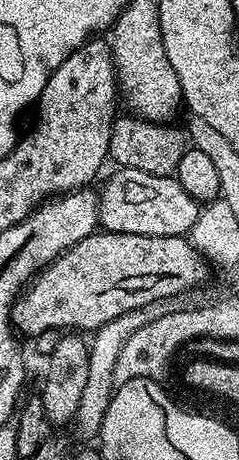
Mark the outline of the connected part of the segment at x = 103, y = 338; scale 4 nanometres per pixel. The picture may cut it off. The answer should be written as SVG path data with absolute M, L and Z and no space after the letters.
M159 303L143 307L141 310L130 310L129 313L123 313L121 317L114 318L113 321L107 322L94 332L89 345L89 377L86 378L85 393L81 396L80 407L77 409L73 420L73 427L79 430L81 438L94 440L105 421L105 409L109 409L109 401L117 386L112 381L111 374L115 368L117 357L119 357L119 351L121 351L126 339L147 322L151 322L163 314L164 311L164 306Z

